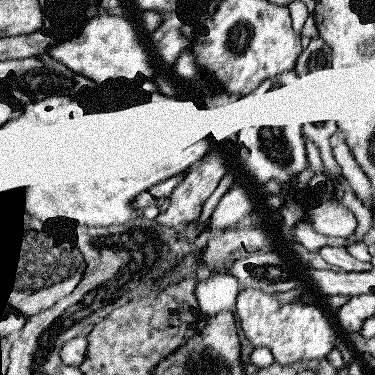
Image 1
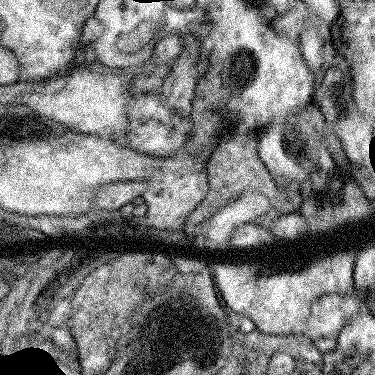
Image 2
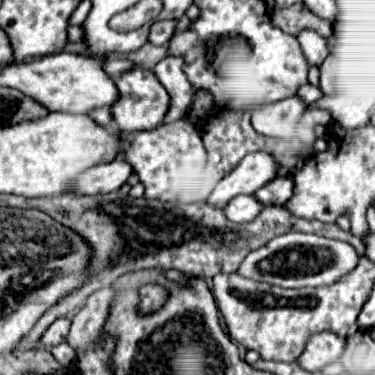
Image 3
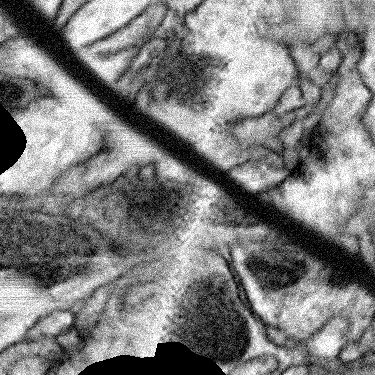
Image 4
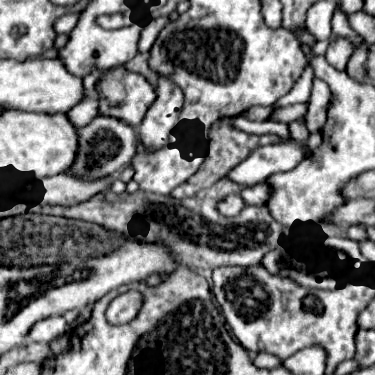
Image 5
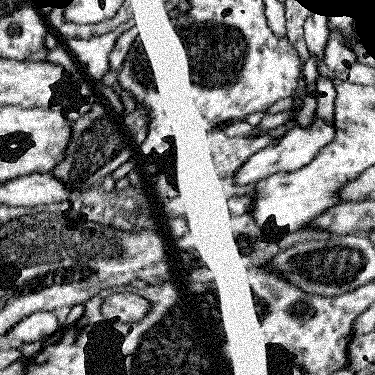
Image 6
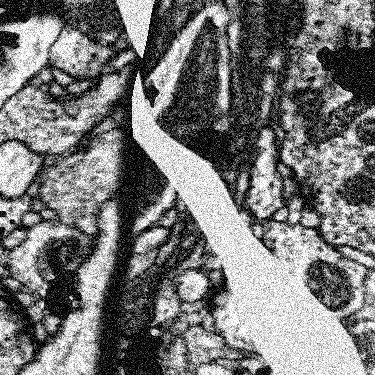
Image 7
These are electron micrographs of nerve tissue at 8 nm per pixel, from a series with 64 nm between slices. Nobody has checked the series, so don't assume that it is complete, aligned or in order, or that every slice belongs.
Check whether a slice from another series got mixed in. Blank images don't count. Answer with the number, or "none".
7

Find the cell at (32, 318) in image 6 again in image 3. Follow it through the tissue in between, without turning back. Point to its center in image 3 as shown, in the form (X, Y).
(57, 334)

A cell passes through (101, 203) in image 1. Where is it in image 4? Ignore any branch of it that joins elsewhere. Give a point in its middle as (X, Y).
(33, 150)

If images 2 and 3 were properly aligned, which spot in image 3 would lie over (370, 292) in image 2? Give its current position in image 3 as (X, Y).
(374, 326)

